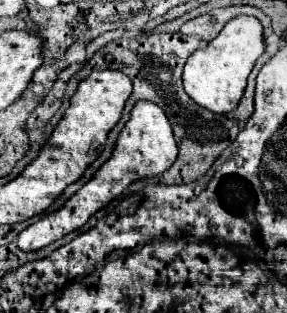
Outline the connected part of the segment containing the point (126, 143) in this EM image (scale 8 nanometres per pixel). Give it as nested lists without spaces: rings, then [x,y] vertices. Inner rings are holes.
[[[138,100],[138,104],[130,112],[130,120],[118,134],[118,140],[114,144],[110,160],[106,160],[96,170],[96,174],[62,208],[46,214],[38,222],[34,222],[26,230],[22,230],[18,236],[20,250],[32,252],[32,250],[44,248],[44,246],[60,240],[62,236],[82,228],[94,212],[98,212],[100,208],[104,208],[115,198],[120,197],[120,194],[127,189],[128,184],[132,184],[138,178],[144,178],[144,176],[162,174],[164,170],[168,170],[172,166],[176,156],[178,156],[178,146],[174,142],[172,126],[170,126],[164,110],[154,102]]]

